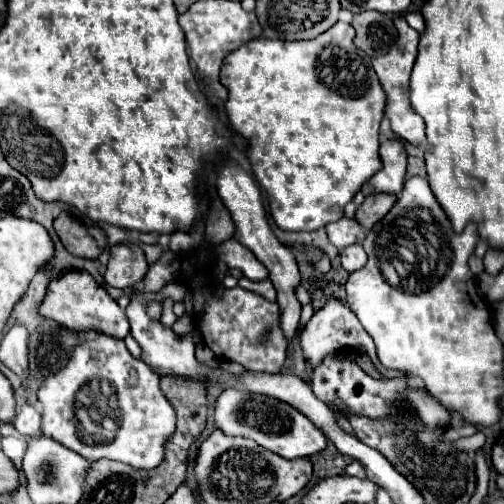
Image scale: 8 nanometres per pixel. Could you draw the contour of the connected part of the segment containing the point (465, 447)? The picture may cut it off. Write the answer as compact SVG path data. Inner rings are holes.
M476 433L472 437L462 437L462 439L454 441L454 447L460 449L460 451L478 451L482 445L484 445L484 435L482 433Z

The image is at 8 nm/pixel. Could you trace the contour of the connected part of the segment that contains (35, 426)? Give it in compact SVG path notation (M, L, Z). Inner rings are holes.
M32 405L20 407L18 415L14 419L14 427L20 435L24 435L28 439L42 435L42 431L40 431L40 413L36 411L36 407L32 407Z

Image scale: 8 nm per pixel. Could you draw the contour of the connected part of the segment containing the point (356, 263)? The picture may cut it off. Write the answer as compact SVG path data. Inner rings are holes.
M356 243L356 245L350 245L350 247L342 249L342 251L340 251L340 259L342 259L342 267L352 273L352 271L362 269L362 267L366 265L368 255L366 255L364 247Z

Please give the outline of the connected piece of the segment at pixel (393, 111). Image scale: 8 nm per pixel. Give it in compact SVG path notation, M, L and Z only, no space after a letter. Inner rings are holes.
M396 17L394 19L394 25L398 29L398 41L396 45L385 53L374 58L372 65L374 65L374 71L380 79L380 85L388 97L386 101L386 117L390 119L392 123L392 131L396 135L400 135L404 141L410 141L414 145L422 145L424 143L424 129L426 129L426 123L422 121L422 117L418 113L414 113L412 105L410 105L410 87L408 87L408 79L410 79L410 71L412 71L412 65L414 65L414 59L416 59L416 47L418 47L418 31L414 31L404 17Z

